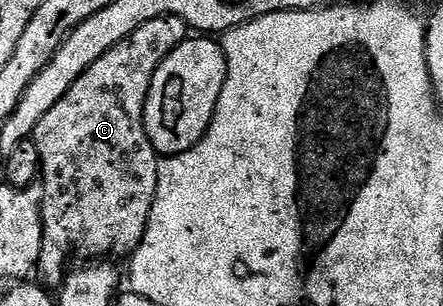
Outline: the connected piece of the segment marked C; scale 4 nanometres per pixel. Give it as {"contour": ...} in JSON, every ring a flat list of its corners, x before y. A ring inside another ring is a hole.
{"contour":[[176,16,153,18,145,22,145,26,137,26,137,30,113,46,109,54,101,54,101,58,97,58,97,62,93,62,93,66,89,66,73,86,69,86,65,98,61,98,61,102,57,102,57,106,37,122,33,139,43,186,43,245,37,276,48,289,62,289,69,271,67,263,74,256,80,256,83,262,92,258,115,258,111,256,134,253,142,245,157,194,161,159,143,121,147,95,161,62,165,62,167,55,188,36,186,22]]}

